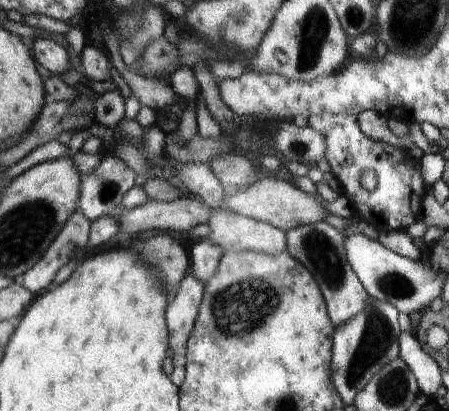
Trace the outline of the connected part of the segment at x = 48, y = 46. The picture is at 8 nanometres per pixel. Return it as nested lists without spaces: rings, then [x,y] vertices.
[[[46,38],[33,43],[35,60],[52,74],[62,76],[72,69],[69,52],[60,43]]]

